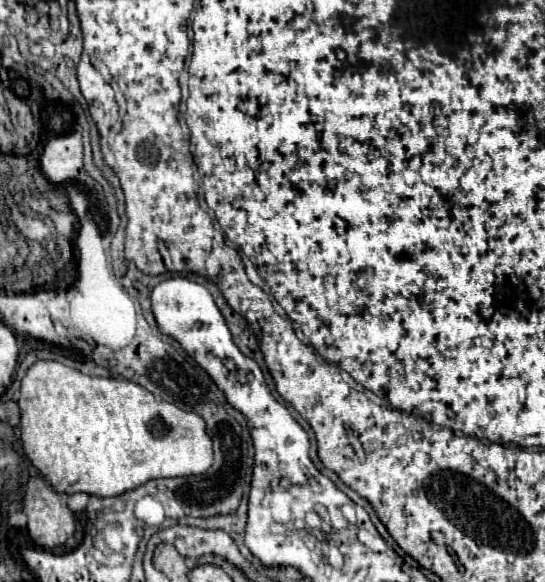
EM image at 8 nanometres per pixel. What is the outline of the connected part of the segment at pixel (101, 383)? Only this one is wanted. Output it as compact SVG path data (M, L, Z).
M39 360L35 362L23 382L21 382L21 398L19 398L19 410L21 410L21 440L23 440L23 448L25 454L29 456L31 464L43 474L43 478L57 490L63 494L75 494L75 492L85 492L91 496L119 496L123 492L129 492L141 484L145 484L147 480L155 480L155 478L167 478L167 476L193 476L193 474L203 474L211 464L213 464L213 448L211 448L211 438L205 432L205 422L201 416L193 414L193 412L185 412L181 408L177 408L175 404L169 404L165 400L155 398L149 390L145 390L143 386L125 380L125 378L95 378L95 376L85 376L79 370L67 368L61 362L55 360Z

